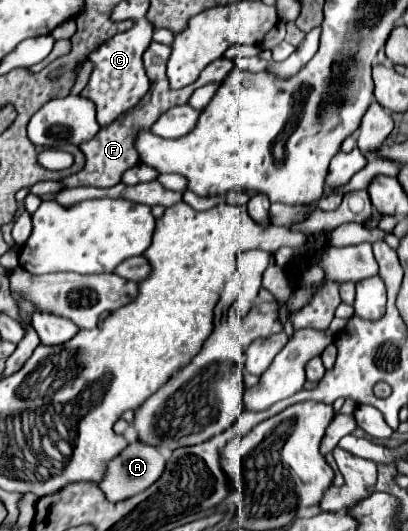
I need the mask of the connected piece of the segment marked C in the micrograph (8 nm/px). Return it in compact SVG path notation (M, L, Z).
M139 18L131 30L107 40L99 50L95 50L89 56L89 60L95 64L95 70L89 78L87 88L81 92L81 96L95 102L97 122L101 128L109 126L121 114L135 108L137 102L147 94L149 78L145 74L141 58L143 58L143 52L147 50L147 46L151 44L151 36L153 36L153 26L145 18Z

